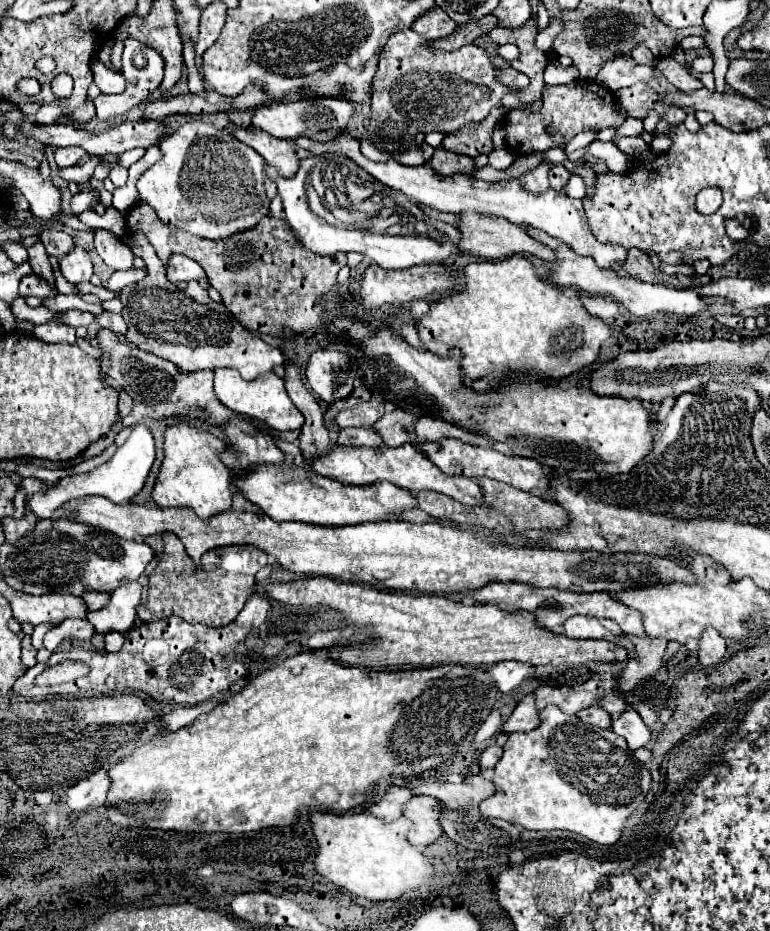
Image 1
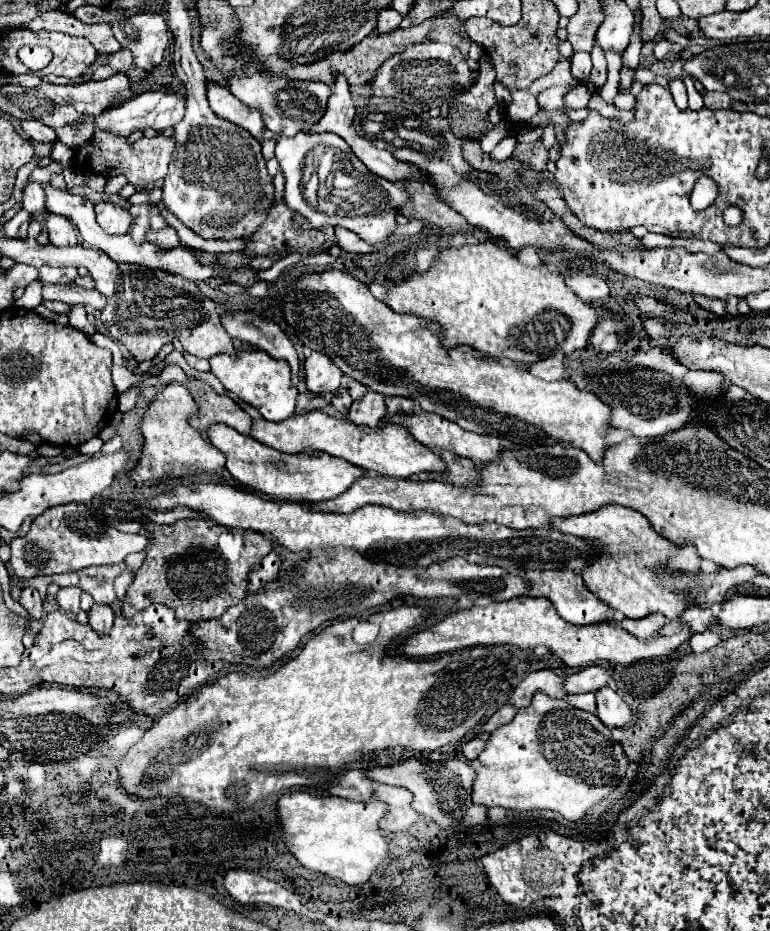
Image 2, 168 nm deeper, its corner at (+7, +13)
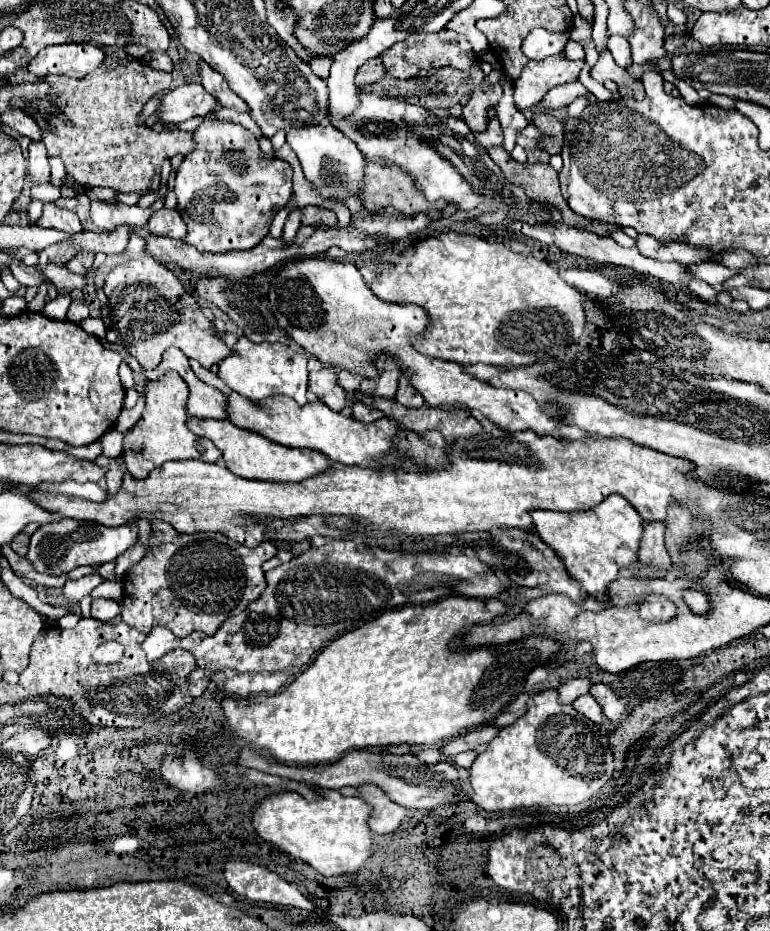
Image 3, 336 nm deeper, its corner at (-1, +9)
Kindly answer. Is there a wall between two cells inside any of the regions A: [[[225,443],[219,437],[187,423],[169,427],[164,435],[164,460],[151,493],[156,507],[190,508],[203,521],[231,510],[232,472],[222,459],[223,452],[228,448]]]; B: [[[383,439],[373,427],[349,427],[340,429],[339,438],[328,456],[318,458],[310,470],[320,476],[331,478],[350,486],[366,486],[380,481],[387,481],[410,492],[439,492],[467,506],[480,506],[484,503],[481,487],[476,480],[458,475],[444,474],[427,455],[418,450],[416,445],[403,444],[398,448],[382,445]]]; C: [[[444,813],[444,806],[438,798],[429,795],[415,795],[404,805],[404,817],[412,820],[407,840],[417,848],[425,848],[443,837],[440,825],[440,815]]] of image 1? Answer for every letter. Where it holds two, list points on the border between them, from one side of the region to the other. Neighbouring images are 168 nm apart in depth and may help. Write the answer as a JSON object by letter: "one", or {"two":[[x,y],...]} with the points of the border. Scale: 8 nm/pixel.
{"A":"one","B":{"two":[[335,445],[365,447],[382,445]]},"C":"one"}

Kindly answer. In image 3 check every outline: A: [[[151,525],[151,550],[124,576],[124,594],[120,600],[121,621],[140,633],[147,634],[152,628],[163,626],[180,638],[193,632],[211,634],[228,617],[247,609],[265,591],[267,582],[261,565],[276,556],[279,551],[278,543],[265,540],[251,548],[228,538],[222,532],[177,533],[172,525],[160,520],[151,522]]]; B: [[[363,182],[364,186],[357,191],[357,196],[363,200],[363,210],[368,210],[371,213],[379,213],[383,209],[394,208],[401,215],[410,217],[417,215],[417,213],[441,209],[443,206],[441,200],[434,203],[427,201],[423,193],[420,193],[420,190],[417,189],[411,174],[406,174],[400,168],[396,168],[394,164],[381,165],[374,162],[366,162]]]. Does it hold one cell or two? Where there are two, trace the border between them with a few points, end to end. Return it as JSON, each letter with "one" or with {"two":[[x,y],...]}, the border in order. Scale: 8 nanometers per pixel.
{"A":"one","B":"one"}

